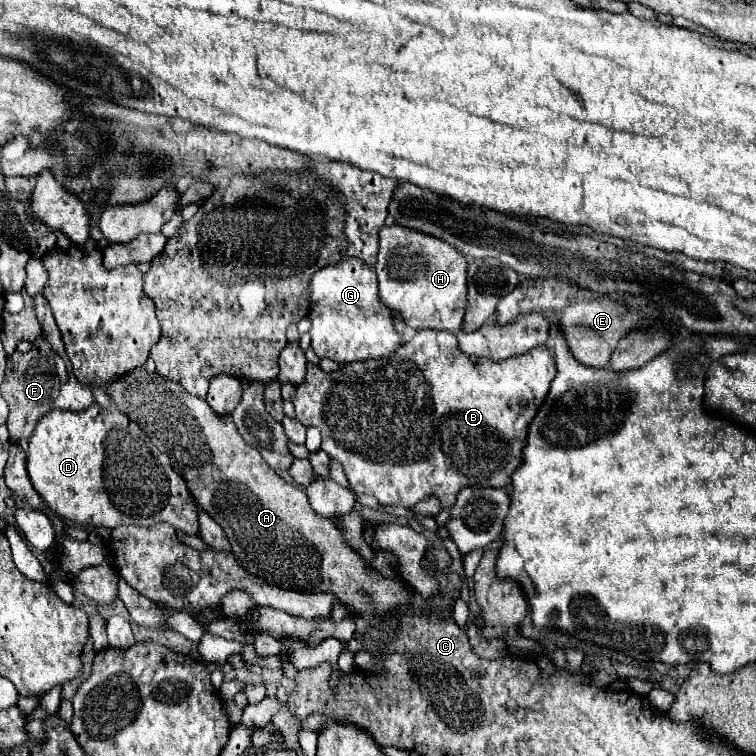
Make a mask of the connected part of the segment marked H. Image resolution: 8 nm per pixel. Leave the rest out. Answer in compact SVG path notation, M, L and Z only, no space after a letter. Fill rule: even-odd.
M401 225L383 227L379 233L375 271L379 279L381 303L401 315L407 327L415 331L433 329L459 333L467 305L467 261L457 249L437 237L423 235Z

